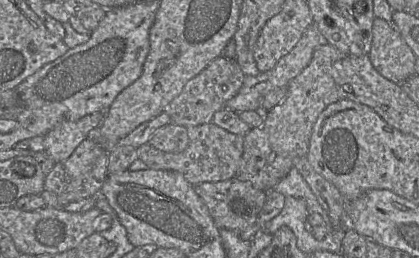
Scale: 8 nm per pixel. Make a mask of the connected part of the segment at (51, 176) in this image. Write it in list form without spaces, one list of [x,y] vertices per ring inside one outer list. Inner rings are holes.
[[[89,137],[82,141],[69,158],[55,163],[45,176],[44,189],[54,193],[60,208],[71,202],[90,198],[100,192],[107,176],[108,152],[95,139]]]

